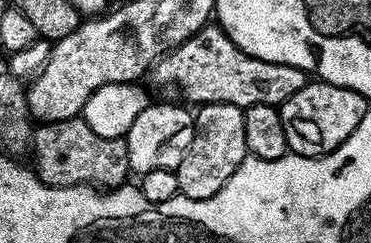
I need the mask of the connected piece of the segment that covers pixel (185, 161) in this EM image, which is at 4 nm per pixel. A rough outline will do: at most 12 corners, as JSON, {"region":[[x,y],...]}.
{"region":[[204,102],[175,171],[205,200],[249,156],[244,107]]}

